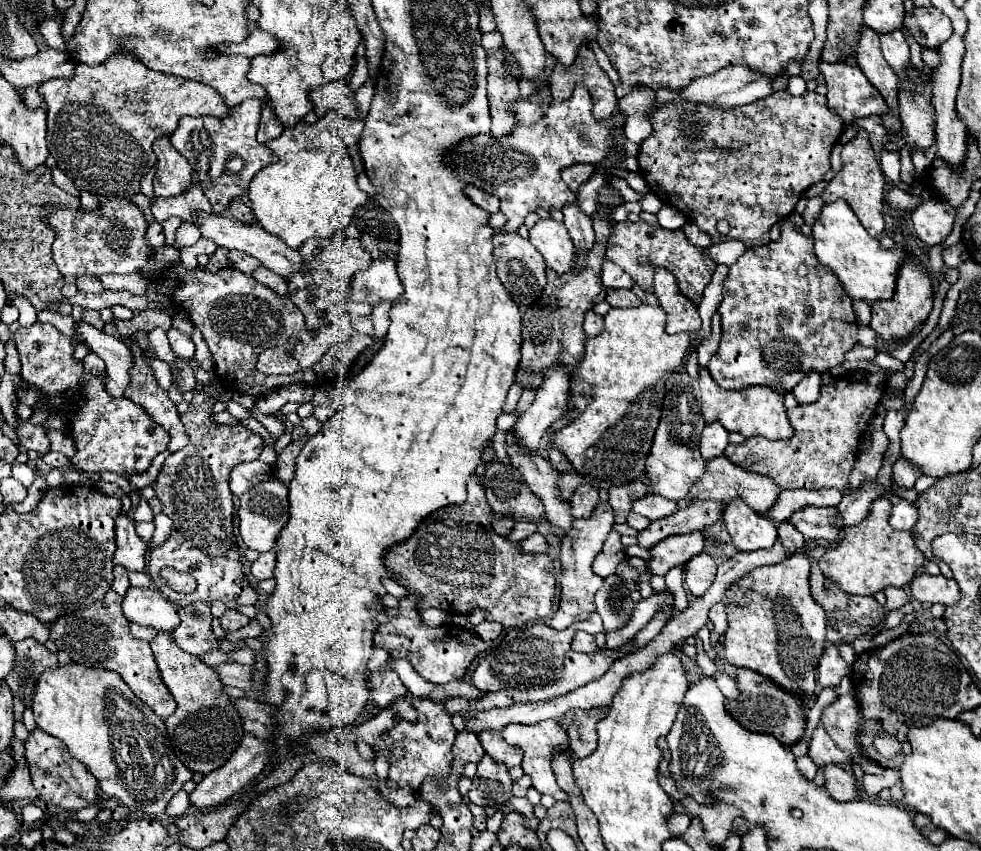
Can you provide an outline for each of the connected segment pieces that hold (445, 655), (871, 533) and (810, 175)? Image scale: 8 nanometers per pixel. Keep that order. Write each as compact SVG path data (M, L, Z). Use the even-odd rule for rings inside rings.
M408 595L406 599L400 601L398 609L386 609L388 623L380 625L378 631L374 633L374 645L386 649L392 657L406 659L418 671L418 675L422 675L430 683L446 685L454 679L462 679L474 657L486 651L490 643L482 641L478 635L468 633L460 627L448 627L448 625L426 627L418 617L416 601L418 599L414 595Z
M878 497L876 501L872 501L872 513L868 513L868 517L864 517L864 521L860 525L846 527L842 541L834 549L828 549L822 555L822 561L818 563L820 571L824 573L824 577L828 577L836 585L840 585L840 589L844 593L848 593L848 595L874 595L874 593L890 587L890 585L904 587L914 579L916 571L924 565L924 555L916 549L914 539L912 539L914 535L902 533L902 531L896 531L890 527L890 523L888 523L890 509L892 509L892 503L886 497Z
M780 91L734 109L708 109L708 105L676 101L676 105L660 105L660 109L654 109L650 123L652 133L640 143L638 163L652 193L664 201L680 199L682 203L676 207L686 215L694 213L694 217L688 219L710 233L712 243L740 239L746 247L770 243L770 239L766 239L770 227L794 211L798 199L810 185L822 181L824 173L830 171L830 151L844 129L840 117L828 109L826 97L816 91L806 91L800 97ZM720 219L730 223L728 235L718 233L716 223Z

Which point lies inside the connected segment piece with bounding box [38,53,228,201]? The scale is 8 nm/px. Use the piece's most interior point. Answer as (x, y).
(103, 121)

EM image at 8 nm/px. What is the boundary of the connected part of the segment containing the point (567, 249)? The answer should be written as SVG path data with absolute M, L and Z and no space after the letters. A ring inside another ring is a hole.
M540 219L530 229L530 243L544 257L546 265L556 273L568 273L572 269L574 245L564 229L564 223L554 219Z

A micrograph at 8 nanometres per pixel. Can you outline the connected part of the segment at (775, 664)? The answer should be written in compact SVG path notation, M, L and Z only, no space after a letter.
M806 553L790 555L778 565L754 569L740 581L732 583L722 597L722 603L726 605L728 615L728 629L724 633L724 659L730 665L746 667L768 677L786 693L804 695L800 699L812 701L816 697L816 667L826 643L826 615L810 595L808 571L810 557Z

